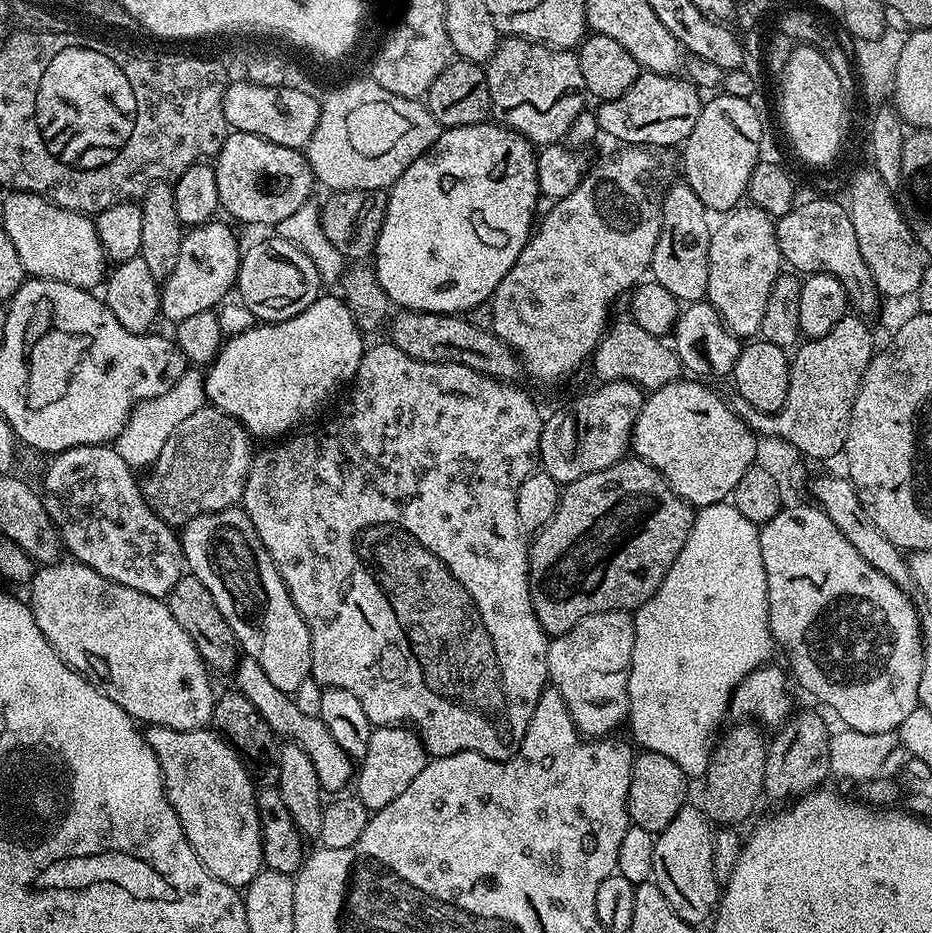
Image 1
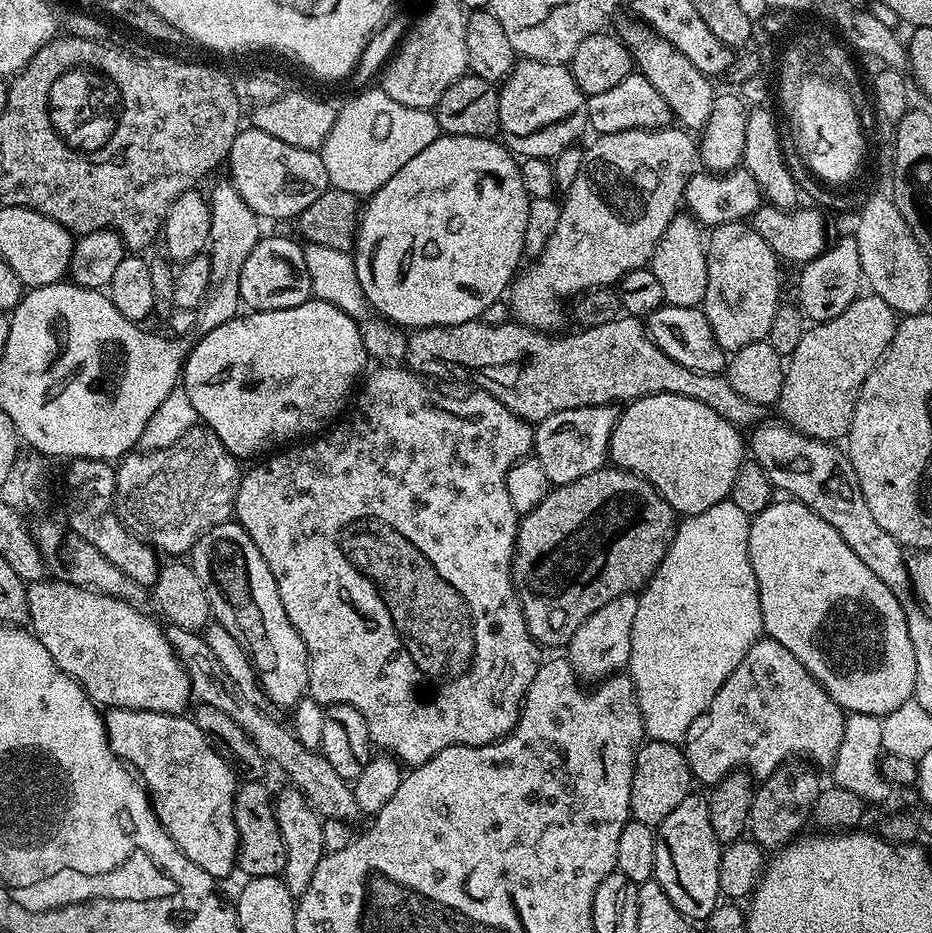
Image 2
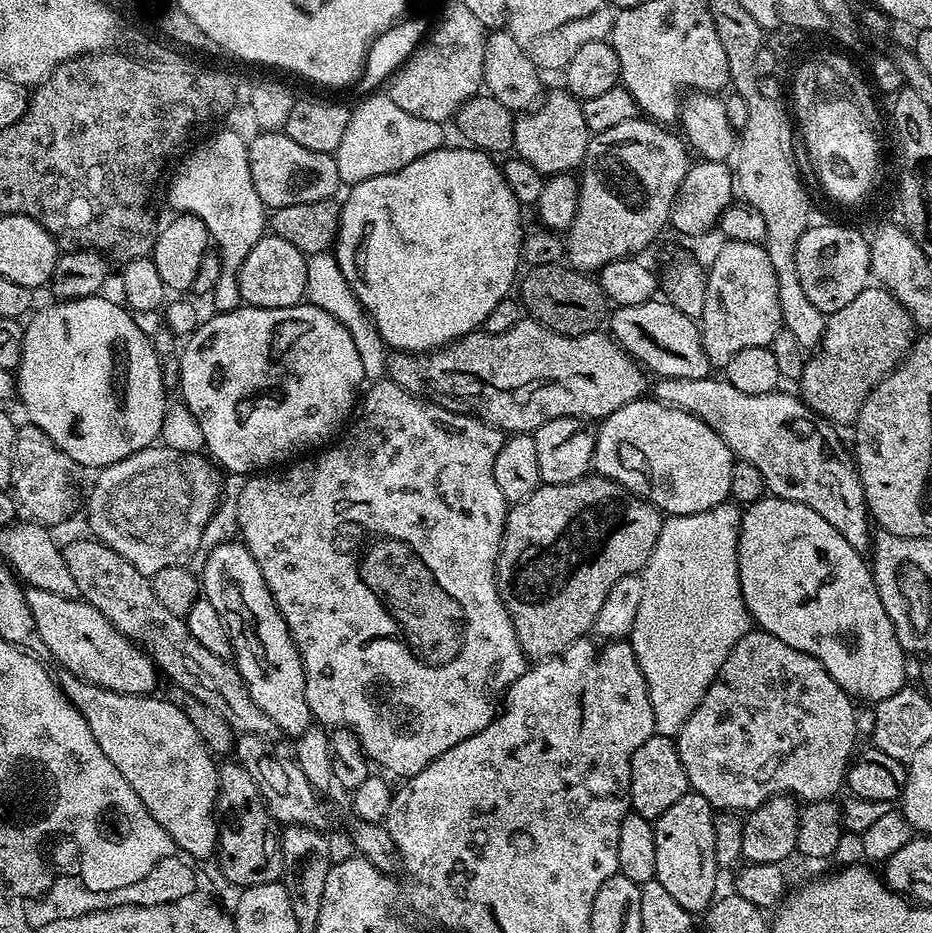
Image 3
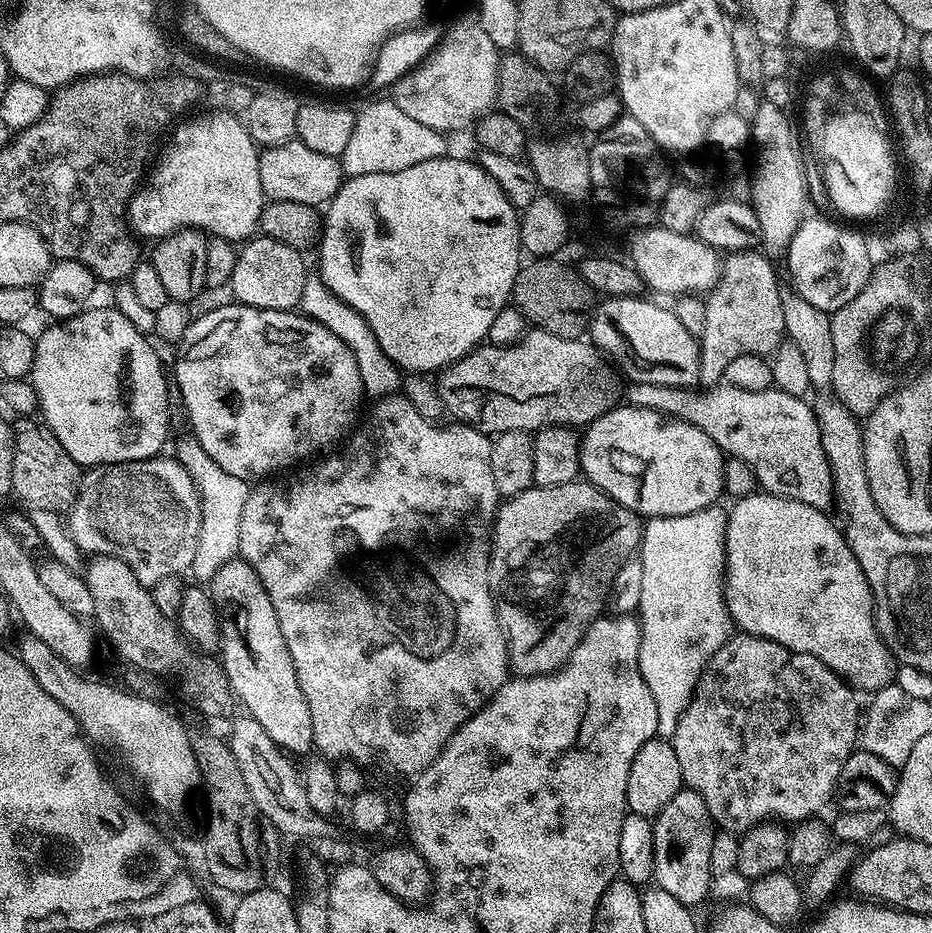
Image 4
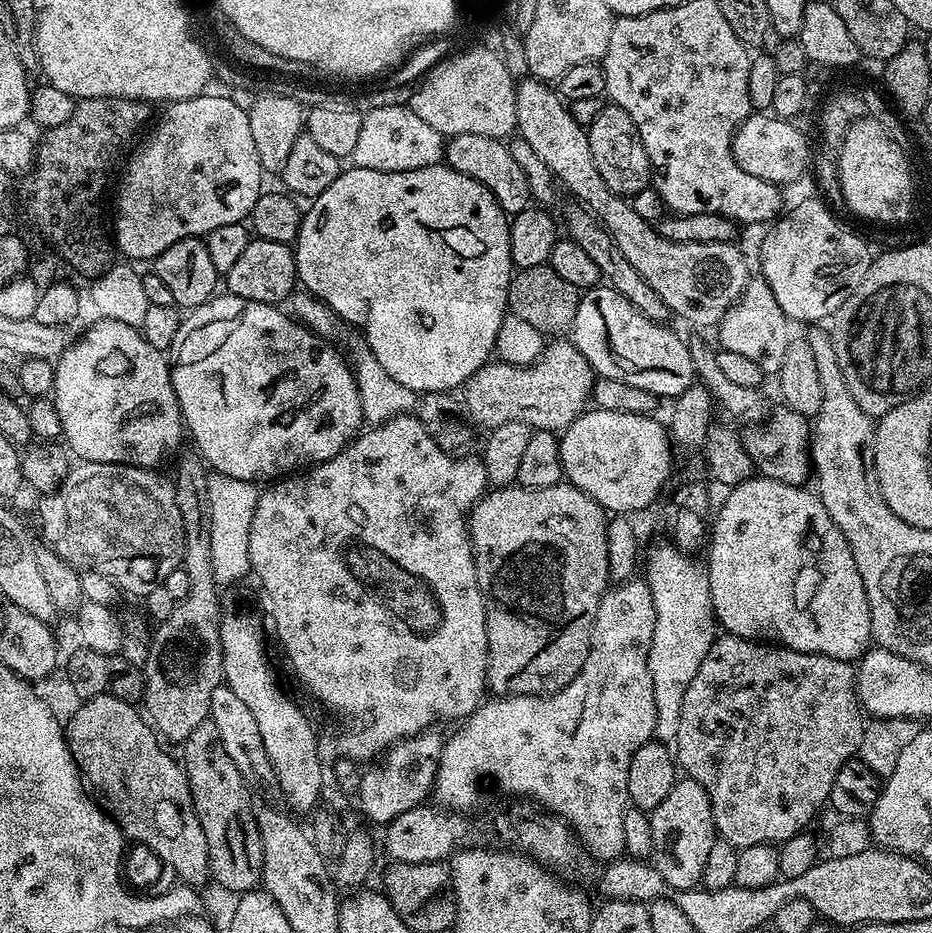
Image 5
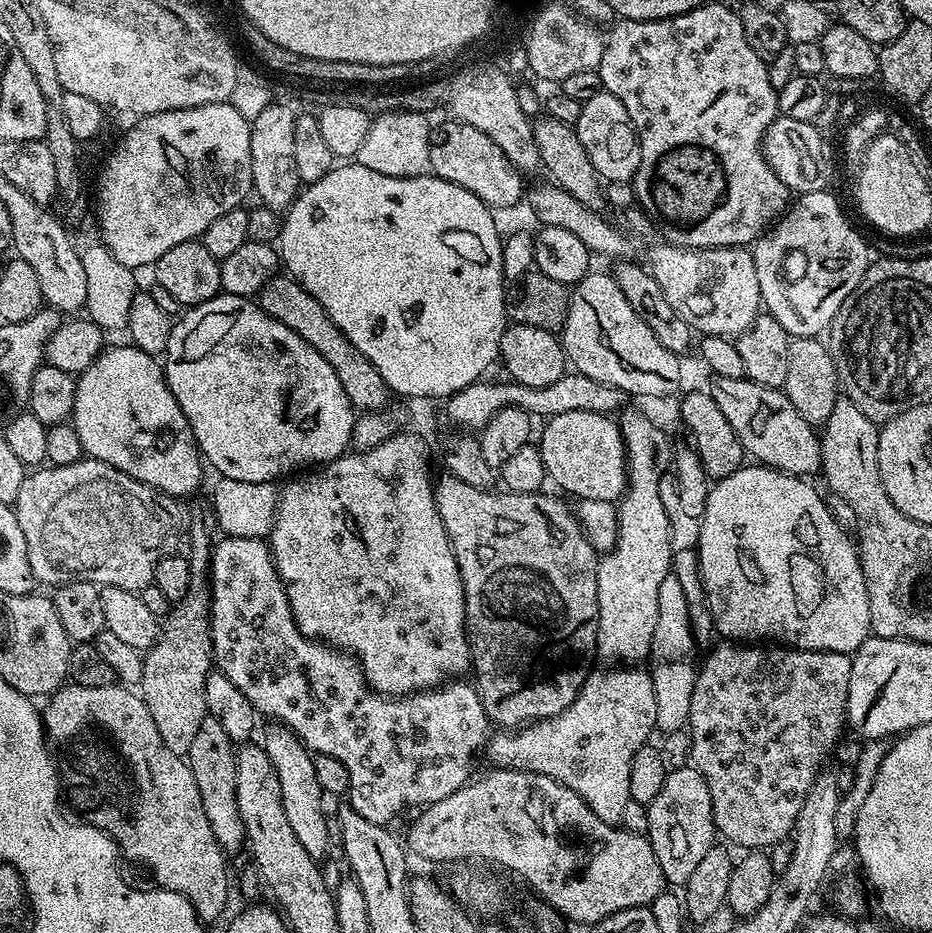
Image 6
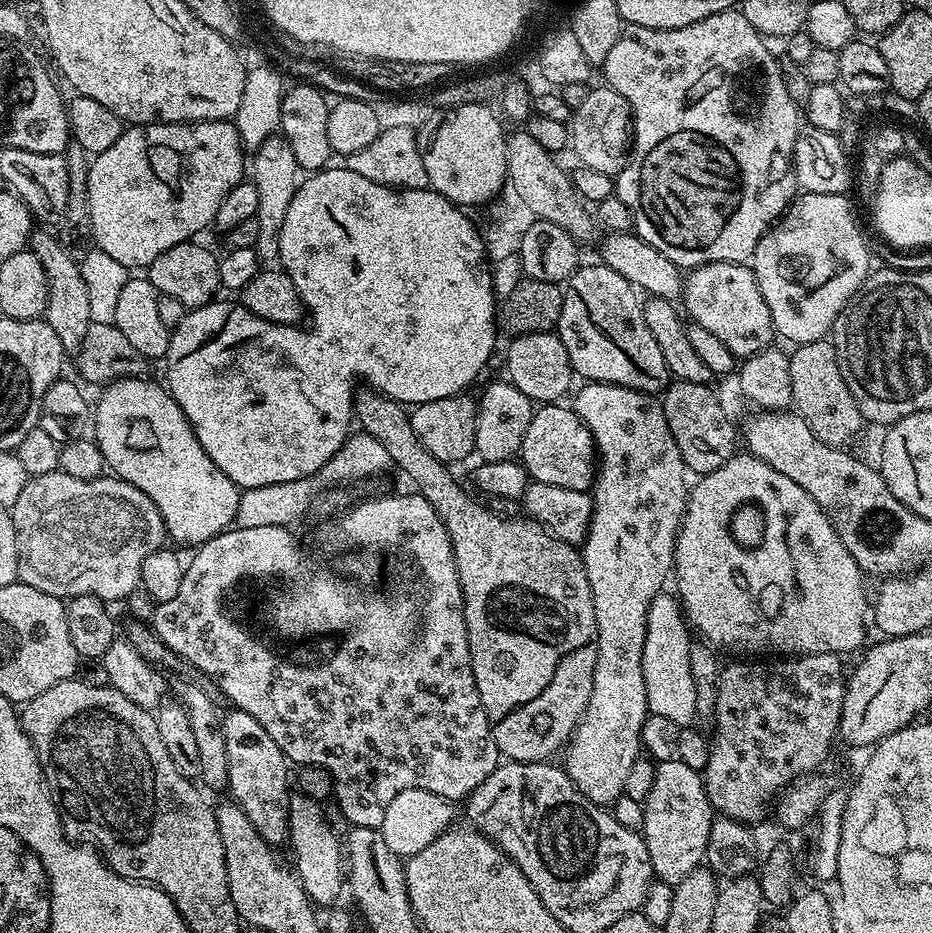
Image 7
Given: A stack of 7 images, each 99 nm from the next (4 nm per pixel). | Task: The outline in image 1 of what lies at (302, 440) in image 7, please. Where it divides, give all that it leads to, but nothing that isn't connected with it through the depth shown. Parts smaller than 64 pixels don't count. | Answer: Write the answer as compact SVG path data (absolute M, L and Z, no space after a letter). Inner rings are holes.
M321 298L314 301L306 306L306 310L302 310L302 314L294 314L294 318L286 318L277 324L260 322L255 325L257 328L248 328L237 336L229 335L206 368L204 395L207 403L231 416L252 438L283 437L299 429L303 420L318 415L336 391L339 393L352 383L366 347L366 341L363 340L365 337L343 299L336 298L329 304L326 300Z

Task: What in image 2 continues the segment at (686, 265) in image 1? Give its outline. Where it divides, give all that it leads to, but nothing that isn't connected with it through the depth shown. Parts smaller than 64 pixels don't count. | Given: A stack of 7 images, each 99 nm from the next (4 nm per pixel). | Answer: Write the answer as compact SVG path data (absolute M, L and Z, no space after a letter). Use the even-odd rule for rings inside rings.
M677 214L666 226L666 234L658 242L650 261L654 278L662 285L665 304L695 308L706 298L706 232L695 218Z

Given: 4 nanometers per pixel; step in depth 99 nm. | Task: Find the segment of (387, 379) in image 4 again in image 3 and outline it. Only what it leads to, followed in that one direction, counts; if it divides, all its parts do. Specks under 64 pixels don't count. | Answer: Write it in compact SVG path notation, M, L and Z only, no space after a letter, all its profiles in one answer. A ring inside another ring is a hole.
M331 251L319 252L307 257L307 261L304 291L307 303L326 310L326 314L330 314L339 324L346 326L346 330L350 330L350 338L354 338L354 347L358 349L358 358L362 358L365 377L372 382L381 379L387 370L389 349L371 314L364 309L362 302L354 294L350 282L346 282L346 276L342 274L342 268L338 266L335 255Z

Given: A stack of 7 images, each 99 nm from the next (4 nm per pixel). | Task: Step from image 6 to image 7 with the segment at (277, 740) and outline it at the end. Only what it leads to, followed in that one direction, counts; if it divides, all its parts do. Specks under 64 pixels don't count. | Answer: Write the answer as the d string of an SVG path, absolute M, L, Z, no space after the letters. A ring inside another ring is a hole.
M293 795L288 802L288 844L296 855L294 871L300 878L300 885L313 905L331 906L341 899L346 888L346 868L342 863L342 840L332 830L330 816L321 801L308 796Z

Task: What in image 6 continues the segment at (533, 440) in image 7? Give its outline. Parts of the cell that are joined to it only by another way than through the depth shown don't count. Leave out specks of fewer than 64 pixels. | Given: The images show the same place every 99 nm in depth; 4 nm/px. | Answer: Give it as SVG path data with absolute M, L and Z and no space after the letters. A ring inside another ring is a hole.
M570 410L566 414L558 414L551 417L547 421L548 424L544 428L544 433L541 434L540 440L538 436L538 447L542 454L542 462L544 463L544 470L549 481L552 480L561 488L561 493L569 492L570 495L576 496L580 500L610 500L613 502L619 501L620 497L624 495L628 487L628 453L624 450L624 440L620 436L620 426L611 415L603 416L602 414L594 414L593 412L587 412L586 410Z

